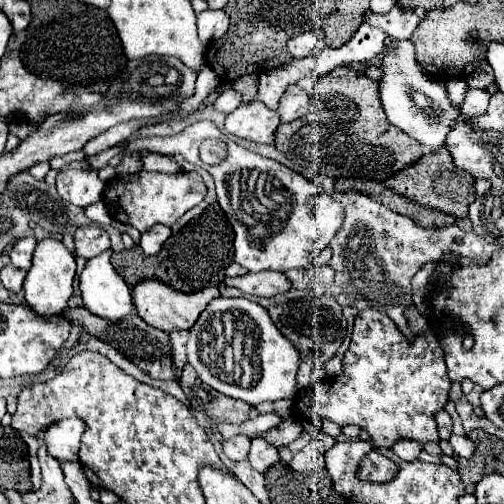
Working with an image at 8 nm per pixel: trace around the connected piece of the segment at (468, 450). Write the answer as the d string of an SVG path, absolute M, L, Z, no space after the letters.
M452 436L450 438L450 444L452 444L452 448L454 448L454 452L458 454L458 456L462 456L462 458L470 458L472 454L474 454L474 450L476 450L476 444L474 444L474 440L470 440L468 436Z

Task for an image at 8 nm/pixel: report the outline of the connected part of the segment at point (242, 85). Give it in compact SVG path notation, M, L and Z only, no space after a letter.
M244 76L232 84L236 92L242 94L242 104L250 104L256 98L256 88L258 88L258 76Z

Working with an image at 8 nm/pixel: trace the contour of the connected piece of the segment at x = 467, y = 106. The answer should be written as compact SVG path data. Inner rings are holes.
M468 86L466 98L464 98L464 104L462 104L464 118L470 120L474 116L482 116L488 108L488 100L490 100L490 94L486 90L478 90L478 88Z

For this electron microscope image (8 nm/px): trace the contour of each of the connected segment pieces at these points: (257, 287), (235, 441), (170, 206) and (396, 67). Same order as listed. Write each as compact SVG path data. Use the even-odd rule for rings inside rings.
M258 272L258 274L236 276L236 278L226 276L222 284L230 288L238 288L252 296L264 296L264 298L282 294L290 288L290 280L282 272Z
M240 434L240 436L232 436L228 440L222 442L224 454L230 460L246 460L248 458L248 450L250 450L250 438Z
M140 170L128 176L112 178L104 188L104 202L118 222L134 226L140 234L148 232L154 224L174 226L176 220L206 196L204 180L198 172L180 172L180 174L160 174Z
M410 40L400 42L394 54L388 54L382 62L384 78L380 84L380 98L386 110L388 120L406 132L410 138L420 142L428 150L440 150L446 142L448 132L452 130L454 122L460 118L460 108L450 102L446 94L446 82L434 80L416 60L416 52Z

